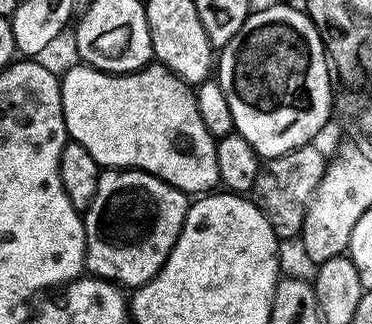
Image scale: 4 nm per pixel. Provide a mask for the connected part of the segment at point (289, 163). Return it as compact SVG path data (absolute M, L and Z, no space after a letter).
M309 143L301 149L283 153L281 157L271 158L261 168L256 180L254 200L266 215L274 235L281 242L287 243L291 237L299 238L306 219L308 204L312 201L314 191L324 174L326 153L315 149L316 147L315 144Z

